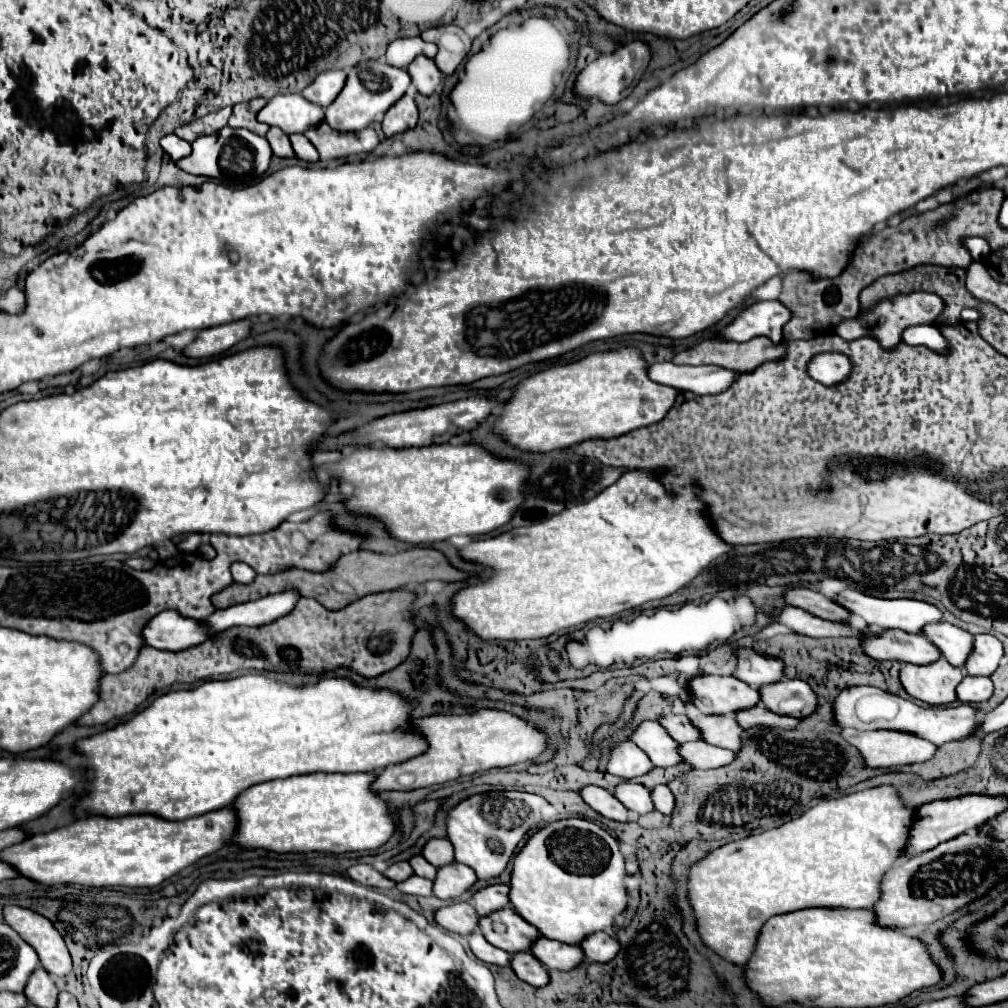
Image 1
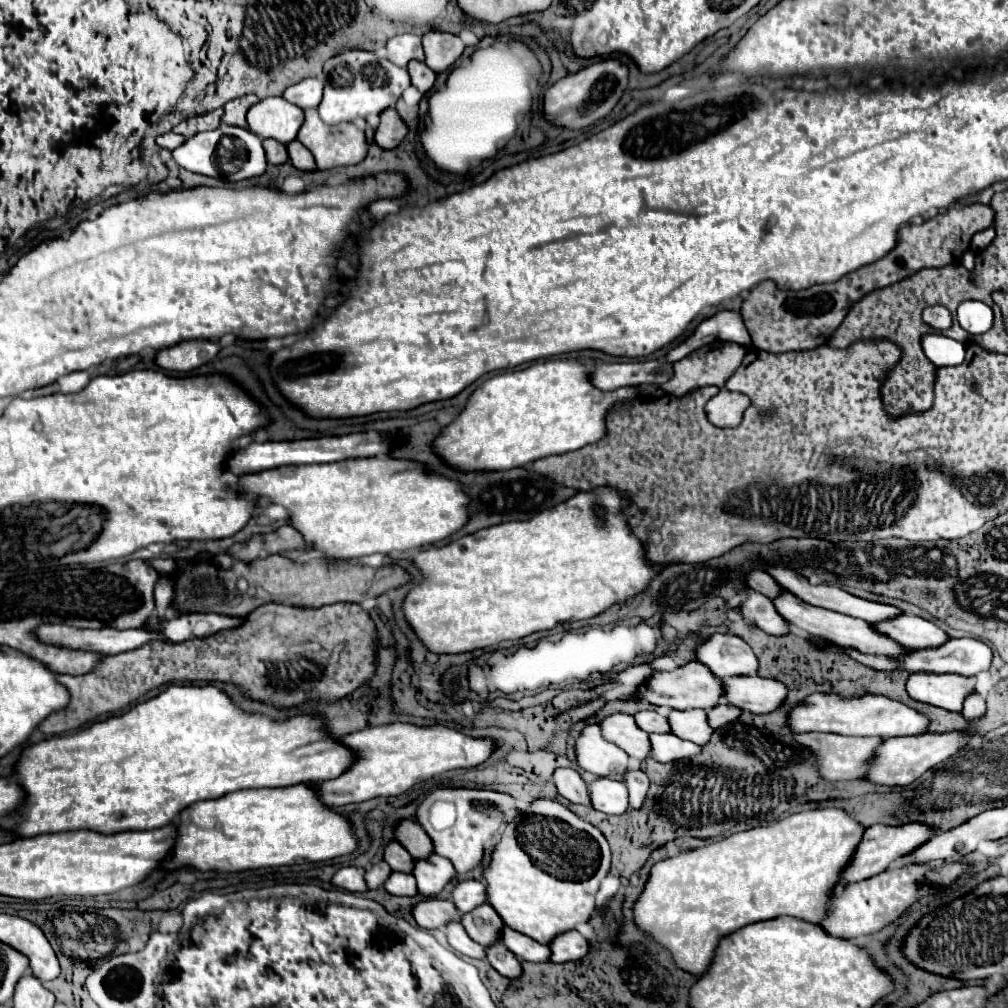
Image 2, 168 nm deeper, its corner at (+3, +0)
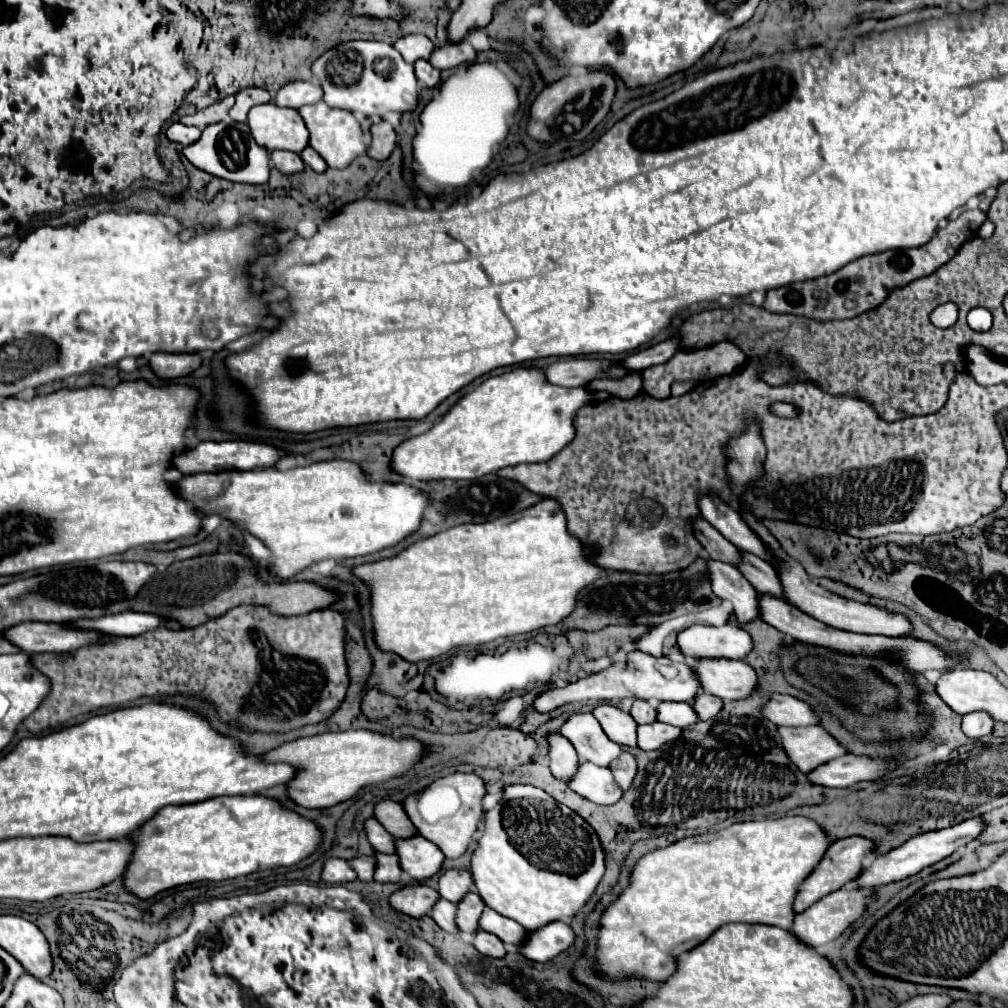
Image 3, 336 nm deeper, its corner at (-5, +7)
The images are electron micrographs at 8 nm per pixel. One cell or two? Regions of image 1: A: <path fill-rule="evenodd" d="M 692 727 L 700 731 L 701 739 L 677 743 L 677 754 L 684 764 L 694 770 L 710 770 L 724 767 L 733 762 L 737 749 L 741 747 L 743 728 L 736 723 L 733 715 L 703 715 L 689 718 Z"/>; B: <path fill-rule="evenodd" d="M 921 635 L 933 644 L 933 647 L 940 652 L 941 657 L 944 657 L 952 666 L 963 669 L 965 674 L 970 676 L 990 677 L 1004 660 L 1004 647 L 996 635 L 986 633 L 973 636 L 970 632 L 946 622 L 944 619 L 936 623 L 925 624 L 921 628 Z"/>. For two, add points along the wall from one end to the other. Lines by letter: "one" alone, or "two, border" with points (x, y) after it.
A: two, border (700, 739), (718, 747), (735, 752)
B: two, border (974, 636), (972, 638), (971, 650), (963, 663), (964, 669)

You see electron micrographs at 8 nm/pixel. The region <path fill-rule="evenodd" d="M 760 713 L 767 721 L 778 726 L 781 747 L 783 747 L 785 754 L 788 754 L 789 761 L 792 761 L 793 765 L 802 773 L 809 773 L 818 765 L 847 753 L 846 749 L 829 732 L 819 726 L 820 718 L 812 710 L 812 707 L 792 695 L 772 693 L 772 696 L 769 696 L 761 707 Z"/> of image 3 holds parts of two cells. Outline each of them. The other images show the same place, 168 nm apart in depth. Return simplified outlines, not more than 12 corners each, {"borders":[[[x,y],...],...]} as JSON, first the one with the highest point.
{"borders":[[[772,693],[760,713],[775,726],[820,723],[812,707]],[[818,725],[778,726],[781,747],[802,773],[845,755]]]}

